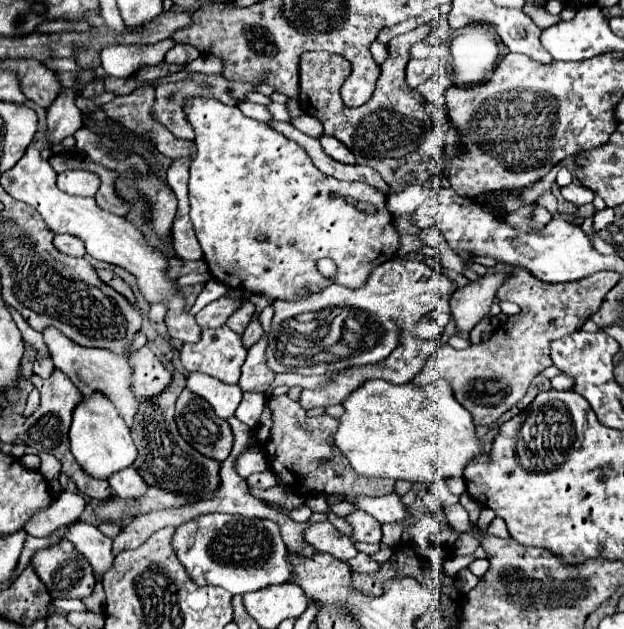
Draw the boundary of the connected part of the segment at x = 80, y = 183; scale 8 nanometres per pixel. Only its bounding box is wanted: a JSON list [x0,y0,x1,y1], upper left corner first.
[58,170,98,196]

